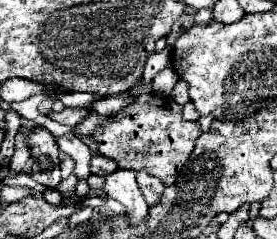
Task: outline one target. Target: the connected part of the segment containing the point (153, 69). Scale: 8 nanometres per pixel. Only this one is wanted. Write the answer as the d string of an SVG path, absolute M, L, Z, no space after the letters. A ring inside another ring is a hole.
M163 48L163 50L155 50L149 60L147 60L147 66L145 66L145 76L143 76L143 82L141 84L147 84L155 78L155 74L163 68L169 66L169 56L171 56L171 48Z

